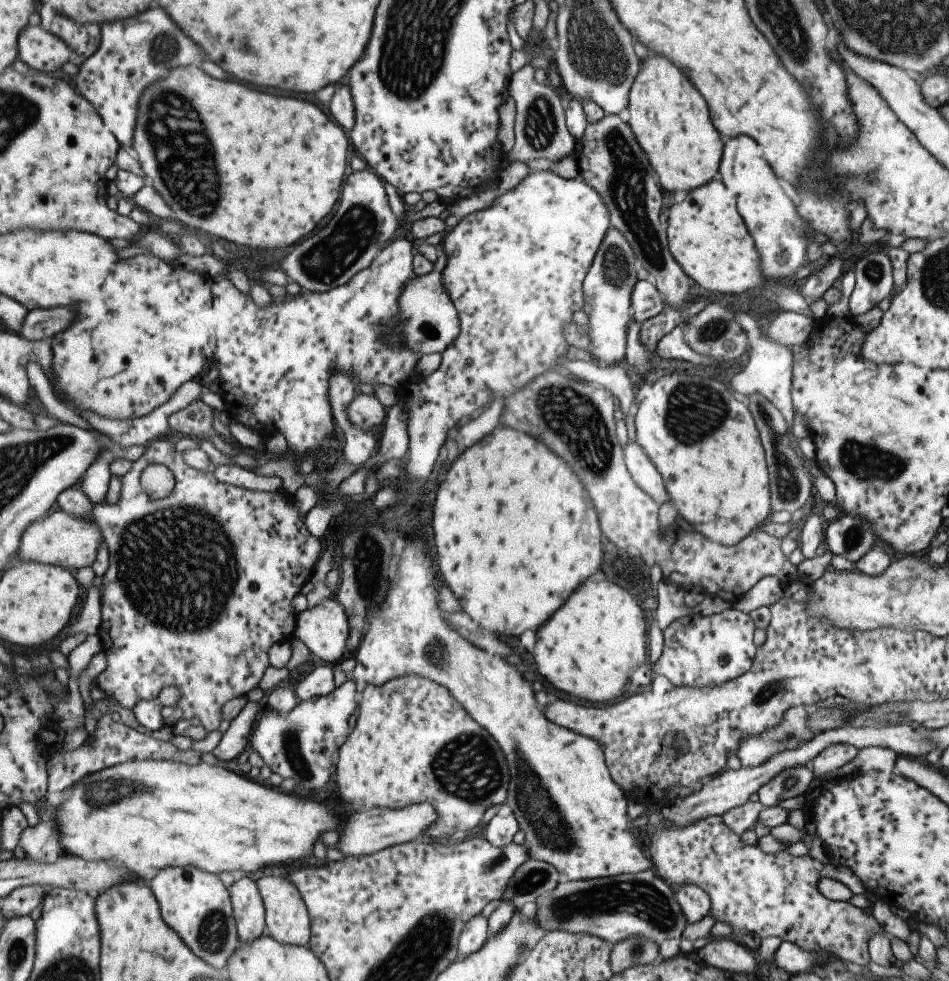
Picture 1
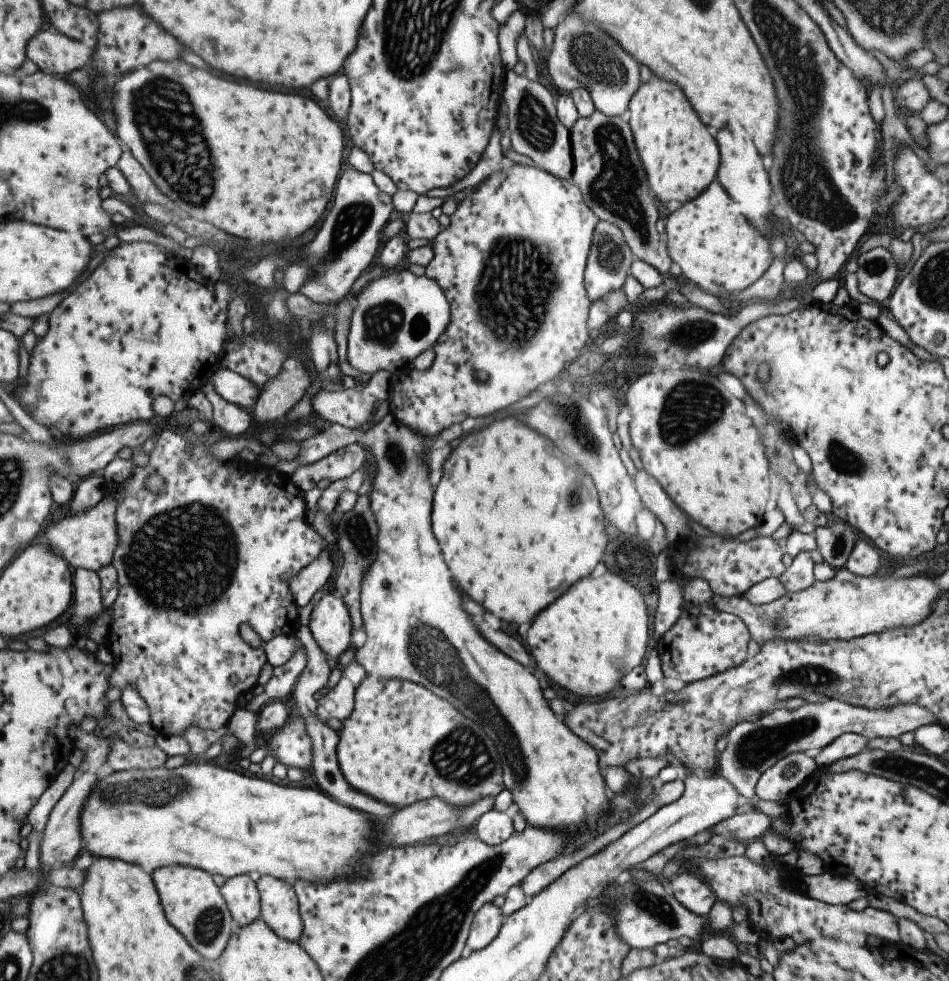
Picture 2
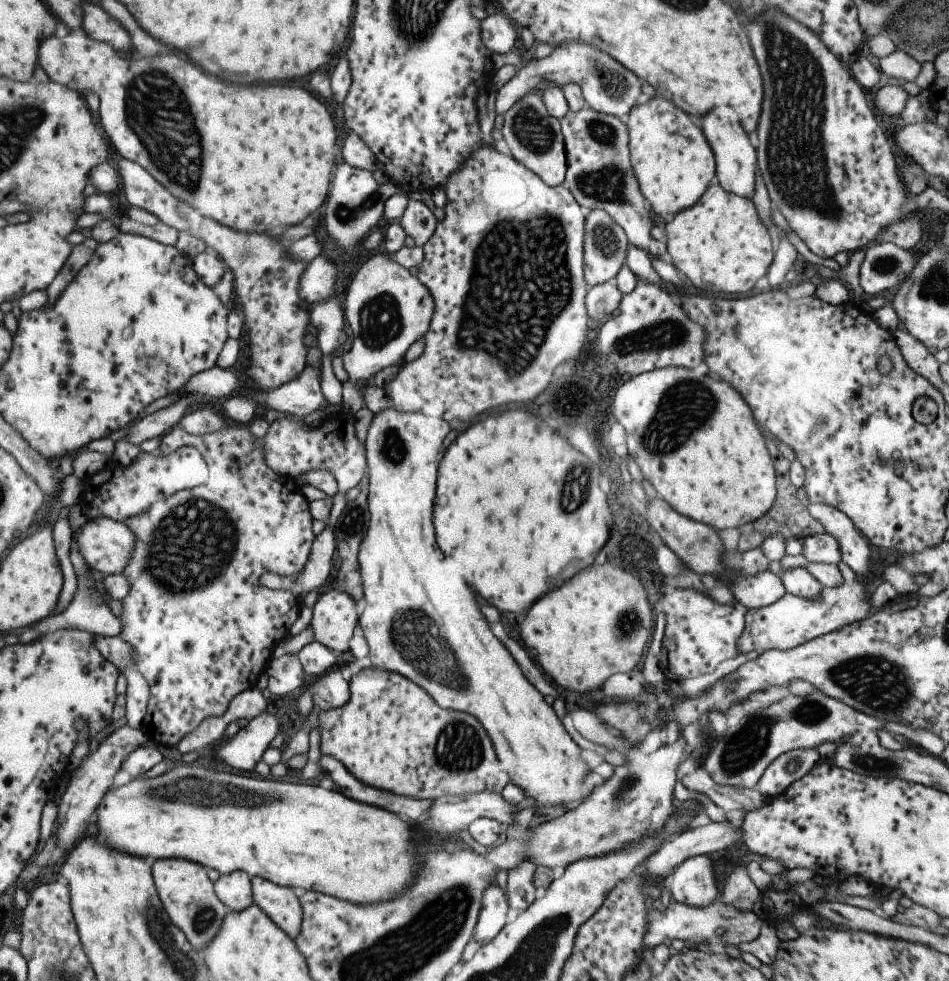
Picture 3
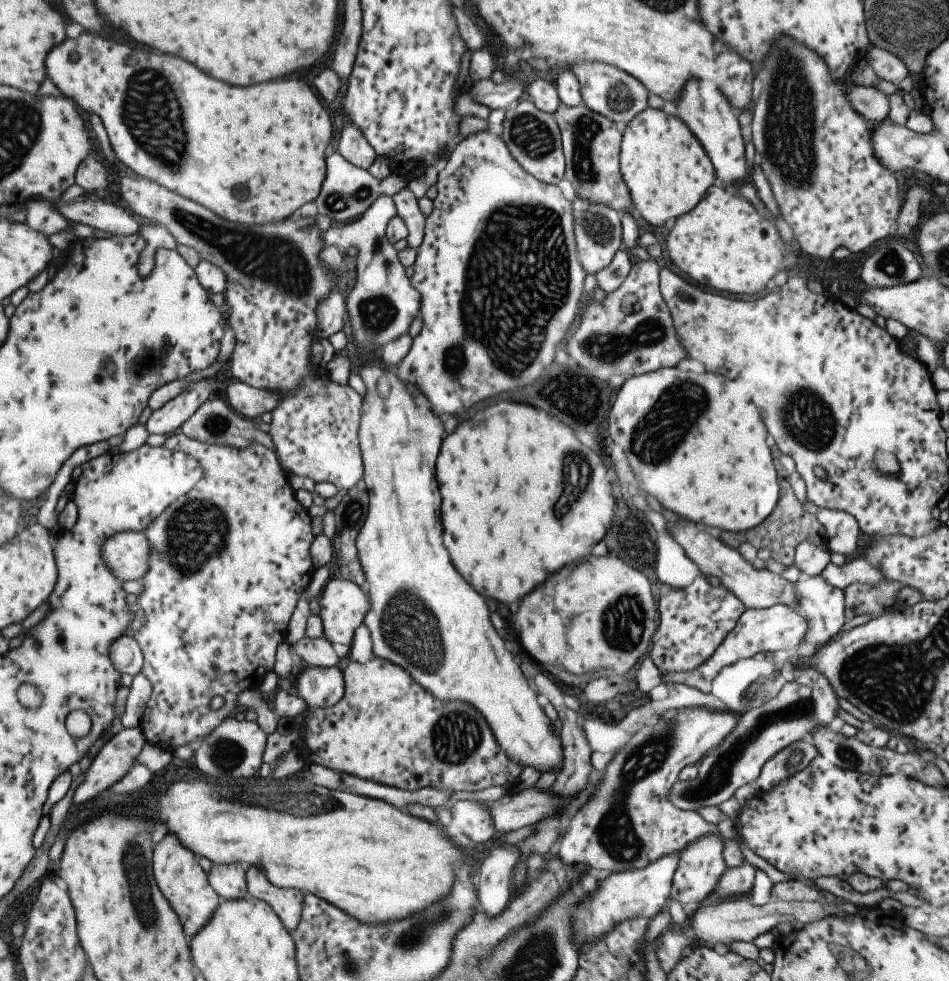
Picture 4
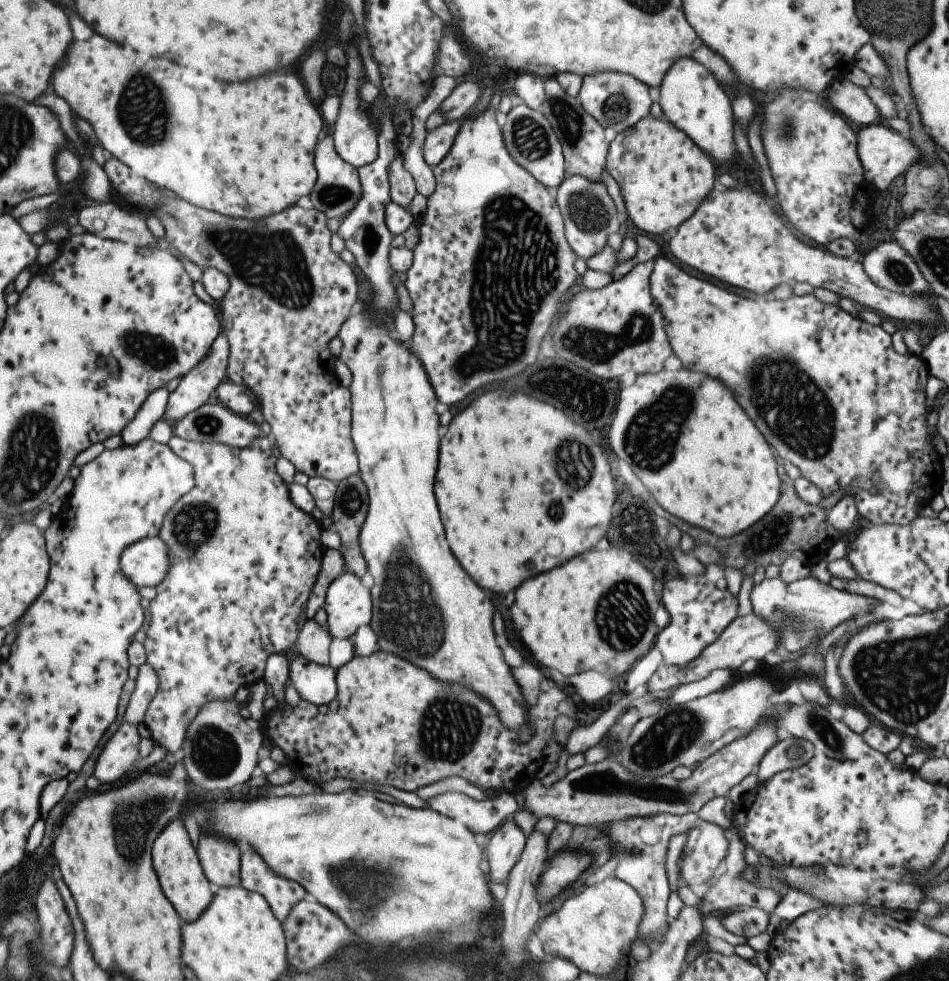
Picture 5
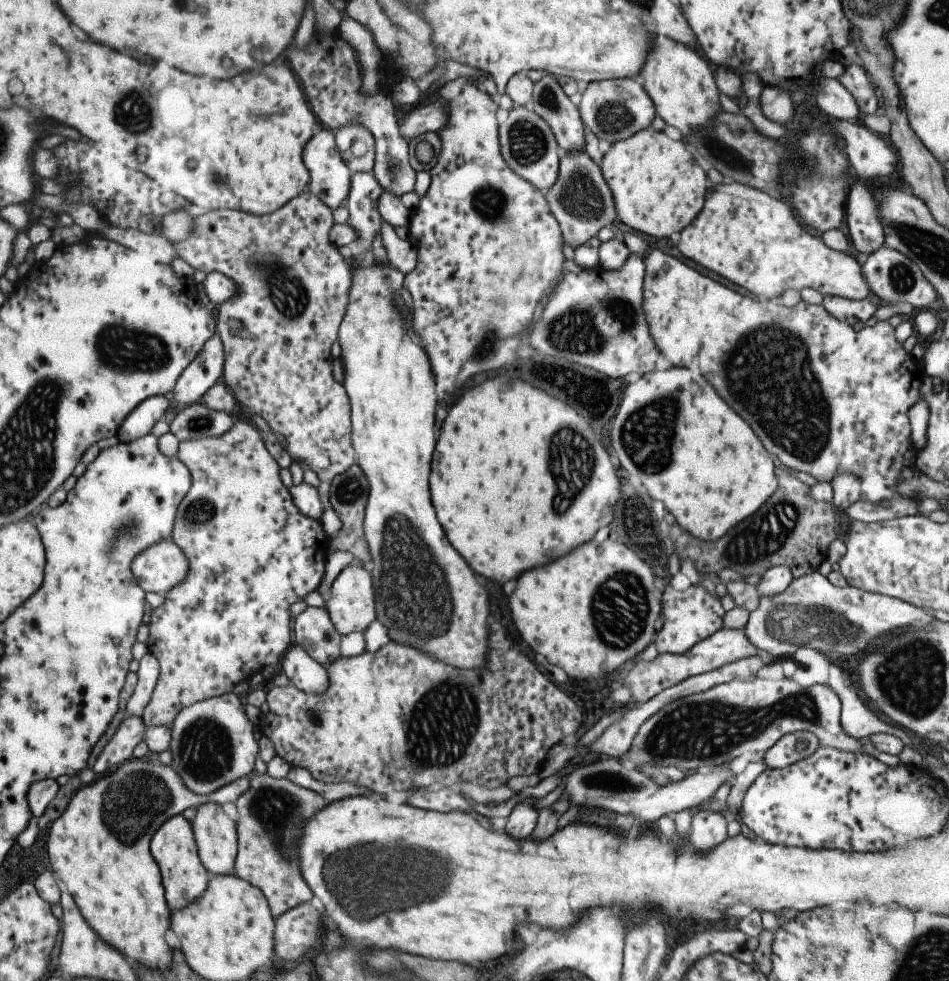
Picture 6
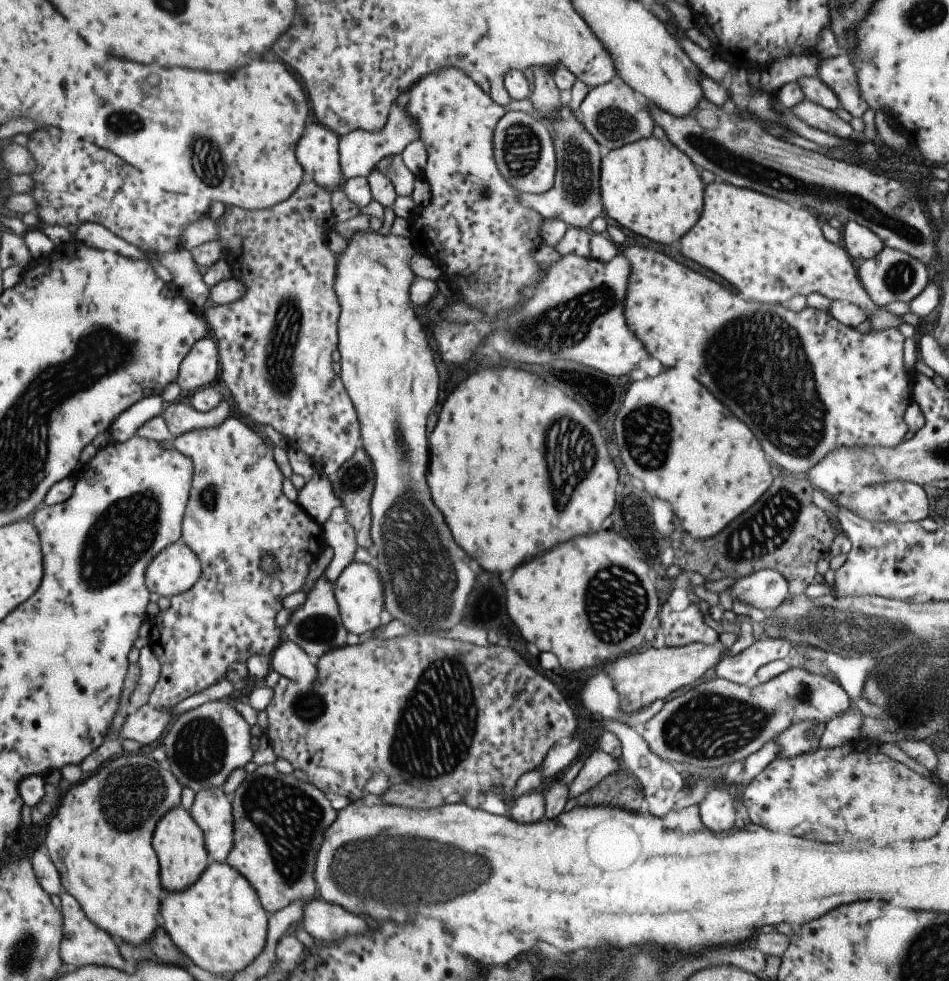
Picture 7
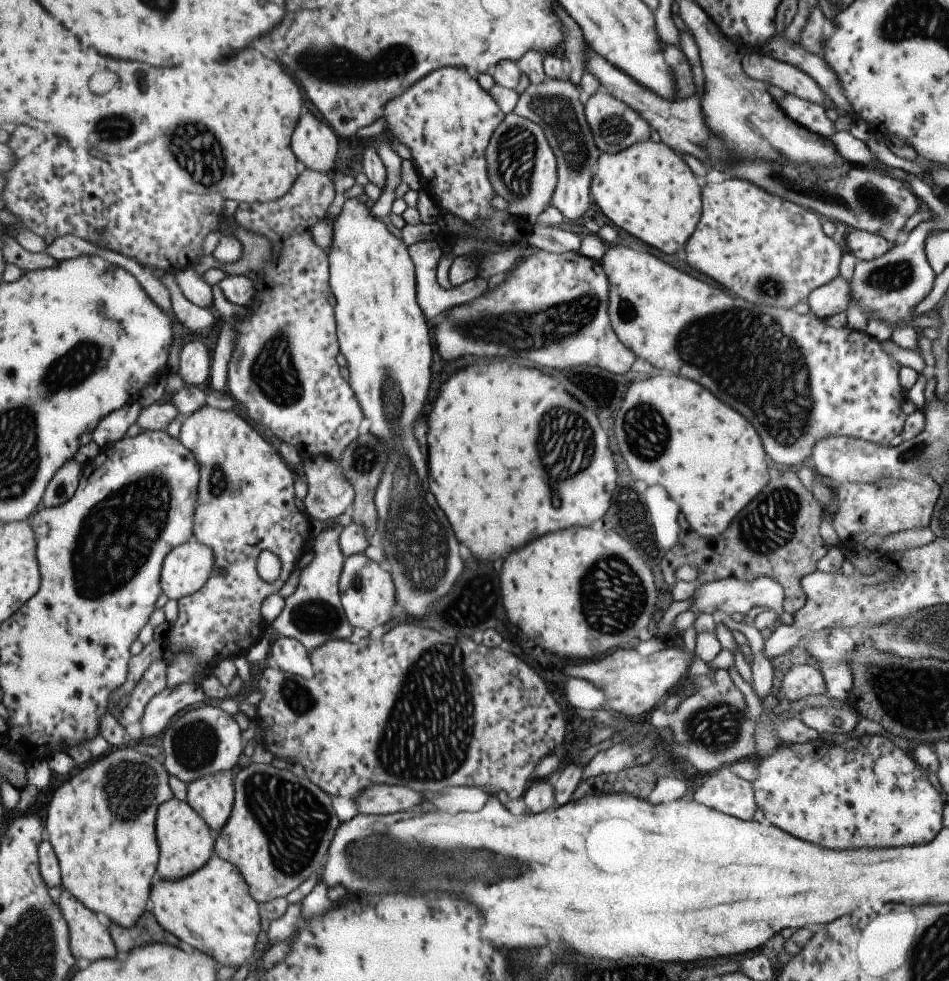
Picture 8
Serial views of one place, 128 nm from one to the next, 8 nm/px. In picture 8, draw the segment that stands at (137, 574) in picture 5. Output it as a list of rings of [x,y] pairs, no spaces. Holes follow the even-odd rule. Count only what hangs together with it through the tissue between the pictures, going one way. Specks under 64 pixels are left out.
[[[197,540],[175,546],[163,559],[159,588],[168,599],[179,600],[203,586],[211,574],[213,552]]]

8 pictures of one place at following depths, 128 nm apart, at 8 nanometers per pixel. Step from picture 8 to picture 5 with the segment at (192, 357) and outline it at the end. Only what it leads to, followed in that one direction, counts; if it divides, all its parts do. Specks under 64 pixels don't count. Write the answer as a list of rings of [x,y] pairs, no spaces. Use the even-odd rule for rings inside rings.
[[[220,333],[211,344],[210,352],[188,371],[169,394],[164,418],[171,422],[182,420],[213,398],[217,386],[226,376],[229,346]]]

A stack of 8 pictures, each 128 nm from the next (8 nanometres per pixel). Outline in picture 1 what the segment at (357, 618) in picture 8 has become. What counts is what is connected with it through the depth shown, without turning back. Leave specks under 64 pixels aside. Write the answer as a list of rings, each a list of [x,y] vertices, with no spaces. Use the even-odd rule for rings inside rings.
[[[333,596],[295,615],[293,634],[306,650],[323,662],[338,663],[346,655],[348,623],[343,608]]]

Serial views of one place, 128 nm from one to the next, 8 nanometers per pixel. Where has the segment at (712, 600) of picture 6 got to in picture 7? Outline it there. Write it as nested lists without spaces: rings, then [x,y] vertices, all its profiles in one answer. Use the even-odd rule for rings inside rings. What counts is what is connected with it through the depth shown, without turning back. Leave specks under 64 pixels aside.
[[[667,601],[661,606],[658,612],[659,628],[661,628],[661,634],[663,634],[664,646],[677,647],[683,646],[689,643],[701,643],[705,646],[713,646],[717,644],[718,634],[707,623],[709,621],[707,615],[701,615],[701,610],[695,604],[690,604],[679,612],[673,612],[669,608]]]

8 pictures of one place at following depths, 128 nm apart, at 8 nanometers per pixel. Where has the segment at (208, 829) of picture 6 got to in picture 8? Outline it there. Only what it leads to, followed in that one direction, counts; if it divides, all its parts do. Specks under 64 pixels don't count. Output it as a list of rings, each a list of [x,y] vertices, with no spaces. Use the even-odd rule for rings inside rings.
[[[237,764],[226,772],[201,776],[186,783],[186,803],[201,816],[214,836],[223,828],[231,812],[234,795],[231,779],[235,772]]]

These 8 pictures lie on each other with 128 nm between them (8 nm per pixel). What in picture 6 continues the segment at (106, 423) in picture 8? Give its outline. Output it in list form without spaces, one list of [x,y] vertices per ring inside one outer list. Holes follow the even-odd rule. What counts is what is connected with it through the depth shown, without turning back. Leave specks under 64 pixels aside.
[[[163,395],[143,399],[123,418],[115,433],[119,443],[129,443],[149,434],[153,424],[163,416],[169,401]]]

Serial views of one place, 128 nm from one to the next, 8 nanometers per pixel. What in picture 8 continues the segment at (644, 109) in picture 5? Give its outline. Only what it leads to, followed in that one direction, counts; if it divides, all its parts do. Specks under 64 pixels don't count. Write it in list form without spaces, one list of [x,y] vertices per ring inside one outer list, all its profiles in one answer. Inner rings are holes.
[[[602,89],[589,96],[583,105],[583,110],[593,142],[600,153],[617,154],[620,150],[625,150],[628,146],[638,142],[645,142],[649,138],[651,130],[647,122],[627,104],[623,104],[621,100],[613,98]]]

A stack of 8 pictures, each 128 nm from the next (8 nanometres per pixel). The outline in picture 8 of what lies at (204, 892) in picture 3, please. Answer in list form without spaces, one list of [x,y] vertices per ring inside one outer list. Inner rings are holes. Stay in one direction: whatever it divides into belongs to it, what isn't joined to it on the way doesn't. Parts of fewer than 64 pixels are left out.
[[[169,798],[157,807],[155,815],[155,838],[158,861],[155,877],[161,880],[179,880],[199,870],[209,860],[214,848],[214,835],[201,816],[186,801]]]

